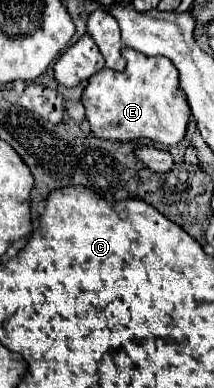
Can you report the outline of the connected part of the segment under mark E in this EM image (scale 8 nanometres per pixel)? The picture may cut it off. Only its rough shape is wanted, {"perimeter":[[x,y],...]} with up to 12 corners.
{"perimeter":[[128,47],[82,93],[92,133],[178,145],[190,105],[166,57]]}

